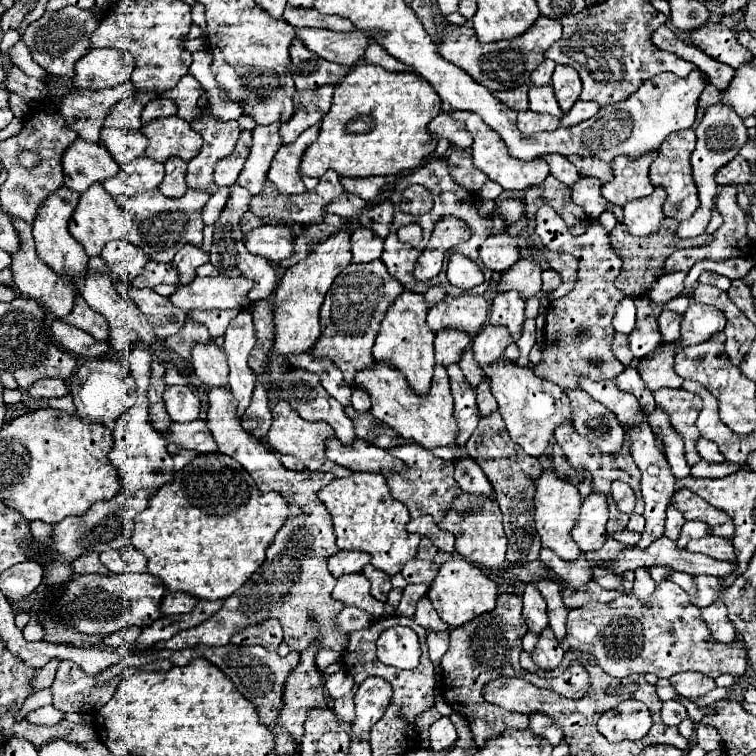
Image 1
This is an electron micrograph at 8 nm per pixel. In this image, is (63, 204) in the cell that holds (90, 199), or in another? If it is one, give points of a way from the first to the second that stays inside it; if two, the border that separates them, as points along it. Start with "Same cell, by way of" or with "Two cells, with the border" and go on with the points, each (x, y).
Two cells, with the border (80, 194), (80, 200), (72, 213), (68, 229), (70, 230), (70, 235), (82, 245), (89, 258)

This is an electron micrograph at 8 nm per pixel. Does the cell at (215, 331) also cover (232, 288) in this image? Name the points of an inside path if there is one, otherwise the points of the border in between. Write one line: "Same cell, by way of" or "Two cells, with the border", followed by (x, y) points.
Two cells, with the border (187, 312), (193, 311), (194, 309), (230, 310), (235, 308), (241, 309), (241, 311)

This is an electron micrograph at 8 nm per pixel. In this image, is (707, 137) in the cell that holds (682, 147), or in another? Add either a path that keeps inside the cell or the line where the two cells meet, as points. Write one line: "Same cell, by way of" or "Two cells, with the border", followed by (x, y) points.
Two cells, with the border (688, 219), (700, 207), (699, 193), (693, 180), (693, 169), (691, 166), (691, 156), (697, 141), (695, 126)

